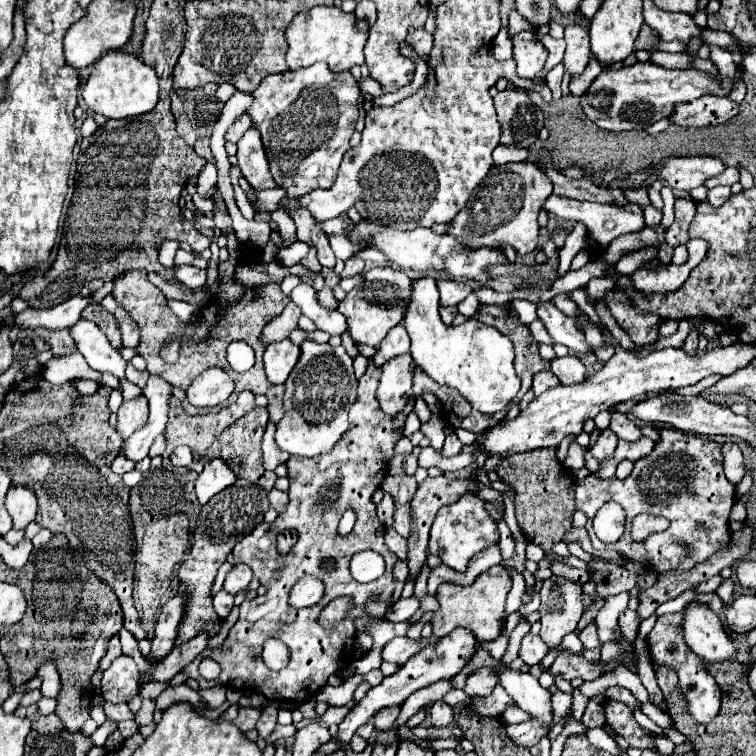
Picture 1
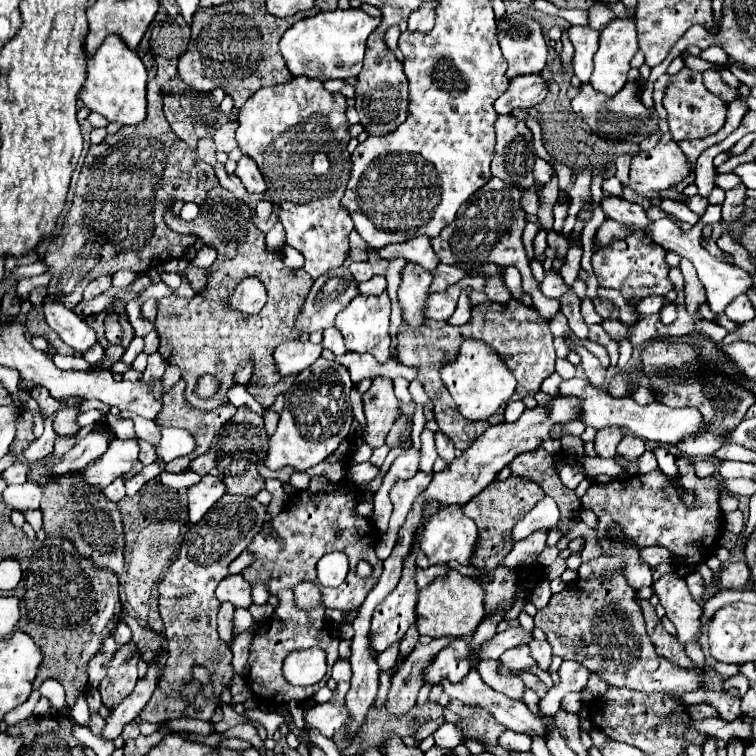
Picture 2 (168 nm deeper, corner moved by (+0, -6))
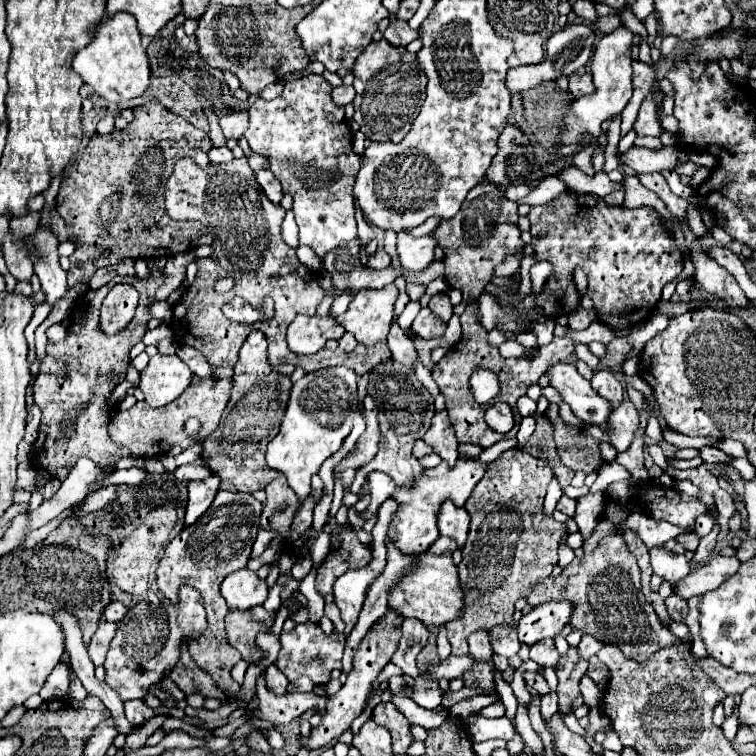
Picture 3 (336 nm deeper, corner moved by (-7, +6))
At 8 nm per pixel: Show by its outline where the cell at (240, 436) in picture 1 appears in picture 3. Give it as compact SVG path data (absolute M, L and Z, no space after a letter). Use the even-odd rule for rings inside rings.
M253 330L247 340L243 342L239 350L239 360L235 364L235 376L233 376L233 392L231 400L227 404L227 412L223 412L223 420L219 422L219 428L205 438L203 442L203 462L211 468L213 474L221 478L221 490L235 490L235 492L257 492L263 490L271 480L281 476L277 470L271 470L265 464L265 450L267 444L277 436L279 424L283 420L287 400L289 400L289 390L291 390L291 380L289 374L283 376L279 368L271 368L267 362L267 340L261 330Z

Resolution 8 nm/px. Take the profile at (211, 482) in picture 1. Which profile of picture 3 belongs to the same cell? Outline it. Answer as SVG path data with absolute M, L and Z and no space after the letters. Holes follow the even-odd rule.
M209 476L205 480L189 482L189 500L187 500L187 514L185 514L185 524L193 524L213 502L217 490L219 490L219 476Z

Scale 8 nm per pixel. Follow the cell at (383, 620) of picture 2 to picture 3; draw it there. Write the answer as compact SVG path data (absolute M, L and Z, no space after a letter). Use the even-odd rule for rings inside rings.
M387 610L385 616L381 616L375 626L371 626L371 630L367 632L367 636L361 640L355 658L353 658L353 670L347 674L347 682L341 686L341 690L329 698L327 704L327 714L323 716L323 722L319 728L313 728L311 738L309 740L301 740L303 746L307 748L319 748L319 746L327 746L331 740L337 740L349 726L351 722L361 714L361 710L365 708L365 700L367 694L373 688L373 682L377 678L377 674L383 670L383 666L391 660L391 656L395 654L399 640L401 640L401 624L403 624L403 616L397 614L395 610Z

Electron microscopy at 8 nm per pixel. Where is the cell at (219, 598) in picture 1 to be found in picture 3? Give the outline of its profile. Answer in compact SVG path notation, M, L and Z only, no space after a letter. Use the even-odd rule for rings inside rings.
M263 606L247 608L247 610L229 610L225 616L225 632L227 640L233 648L241 652L241 656L249 662L257 662L261 658L261 650L255 648L255 636L259 632L267 632L275 620L273 612L267 612Z

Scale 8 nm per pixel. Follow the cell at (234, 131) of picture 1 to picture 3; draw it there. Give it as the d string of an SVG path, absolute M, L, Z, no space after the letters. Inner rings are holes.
M235 112L235 114L227 114L223 118L219 118L219 124L223 128L223 134L227 138L235 138L239 140L243 136L243 132L247 130L247 112Z

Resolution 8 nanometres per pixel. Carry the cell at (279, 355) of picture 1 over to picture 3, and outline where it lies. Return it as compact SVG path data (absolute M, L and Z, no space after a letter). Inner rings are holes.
M297 316L287 328L287 344L295 354L315 354L329 338L339 340L343 334L345 330L331 316Z

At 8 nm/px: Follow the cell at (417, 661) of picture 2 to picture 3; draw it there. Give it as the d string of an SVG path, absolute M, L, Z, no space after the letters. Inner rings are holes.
M507 450L503 452L489 468L487 476L479 480L473 494L469 496L465 508L471 514L471 530L469 538L463 546L463 560L459 564L459 578L463 582L463 592L467 596L467 610L455 622L445 624L447 638L455 650L455 656L469 654L467 636L475 630L489 630L495 624L511 622L515 612L515 600L525 598L531 594L533 586L551 576L553 566L557 564L557 550L561 540L567 536L567 528L563 526L549 526L543 518L543 498L547 484L551 482L553 472L545 460L533 458L523 450Z

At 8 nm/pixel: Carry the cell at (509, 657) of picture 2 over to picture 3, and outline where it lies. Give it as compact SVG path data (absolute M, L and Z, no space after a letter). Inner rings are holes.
M511 632L507 638L501 638L501 640L491 638L491 644L493 644L495 654L505 656L505 658L511 658L511 656L519 654L519 650L521 650L521 642L517 638L517 632Z

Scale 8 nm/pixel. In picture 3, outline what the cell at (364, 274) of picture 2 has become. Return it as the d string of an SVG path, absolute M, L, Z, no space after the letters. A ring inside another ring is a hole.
M377 250L375 254L371 254L369 256L369 262L367 262L367 266L373 268L373 270L381 270L381 268L385 268L389 264L391 264L391 258L383 250Z

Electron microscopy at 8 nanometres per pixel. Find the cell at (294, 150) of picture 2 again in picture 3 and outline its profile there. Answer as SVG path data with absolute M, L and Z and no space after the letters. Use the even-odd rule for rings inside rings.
M307 74L287 80L283 92L277 98L257 98L253 102L253 106L249 108L249 128L245 132L251 150L267 158L269 170L281 182L283 192L293 196L293 214L299 226L299 244L311 246L321 260L341 242L357 238L353 182L359 172L359 154L353 152L351 128L345 120L343 108L333 102L331 90L331 84L319 74Z

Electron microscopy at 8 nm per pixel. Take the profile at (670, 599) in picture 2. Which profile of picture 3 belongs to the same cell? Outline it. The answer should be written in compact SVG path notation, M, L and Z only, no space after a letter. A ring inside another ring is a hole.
M651 548L649 552L651 552L653 572L659 574L663 580L667 580L671 588L675 588L677 582L681 582L691 572L691 566L685 556L679 556L665 548Z

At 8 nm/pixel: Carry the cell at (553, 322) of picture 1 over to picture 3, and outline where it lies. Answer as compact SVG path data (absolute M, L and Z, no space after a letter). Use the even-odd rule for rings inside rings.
M609 368L597 370L593 374L593 378L591 378L591 386L599 394L607 396L607 400L611 400L611 404L617 404L617 406L621 404L621 400L623 400L623 386L621 386L621 382L615 378L615 374Z

